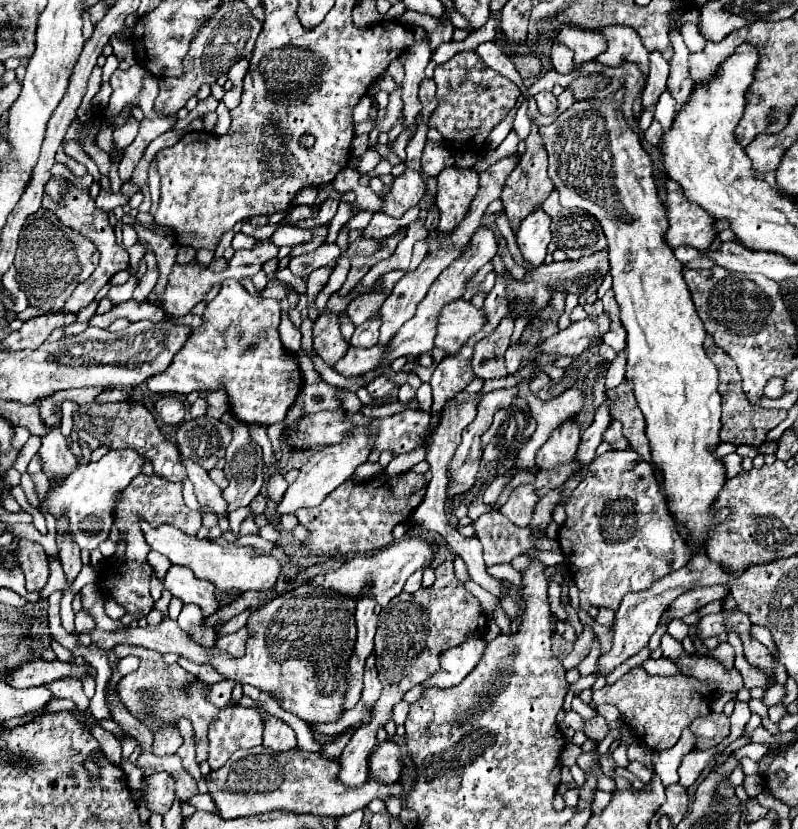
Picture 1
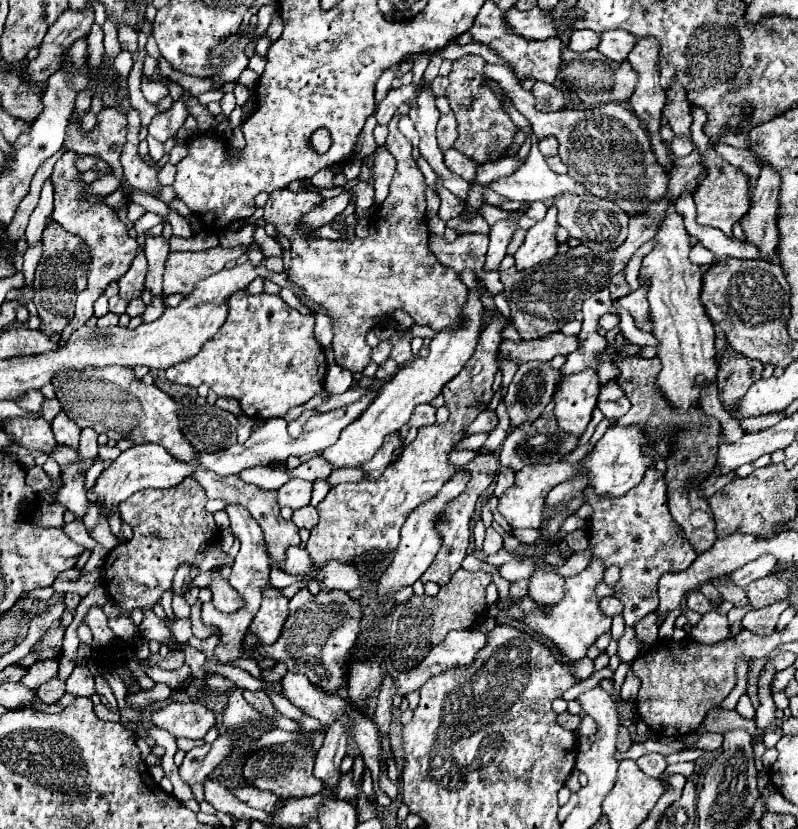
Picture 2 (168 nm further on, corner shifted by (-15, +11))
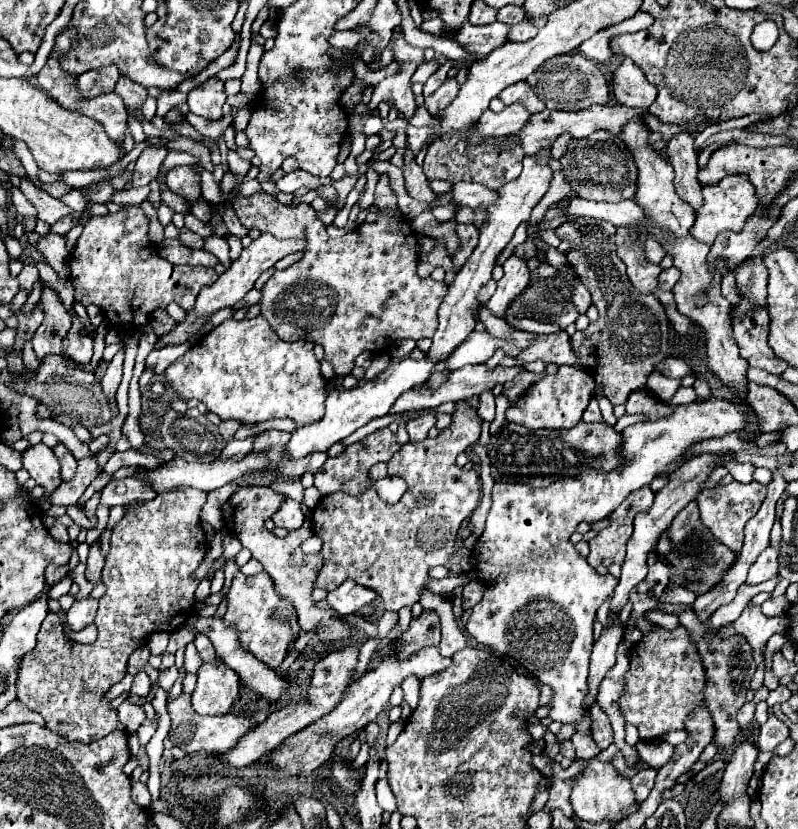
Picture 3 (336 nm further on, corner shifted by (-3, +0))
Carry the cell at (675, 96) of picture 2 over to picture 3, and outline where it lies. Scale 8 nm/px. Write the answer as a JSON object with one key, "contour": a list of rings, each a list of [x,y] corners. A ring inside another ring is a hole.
{"contour":[[[680,132],[680,136],[674,136],[666,146],[666,158],[672,164],[676,178],[676,190],[678,194],[694,208],[698,210],[702,206],[702,186],[696,178],[698,166],[696,166],[696,150],[694,140]]]}

